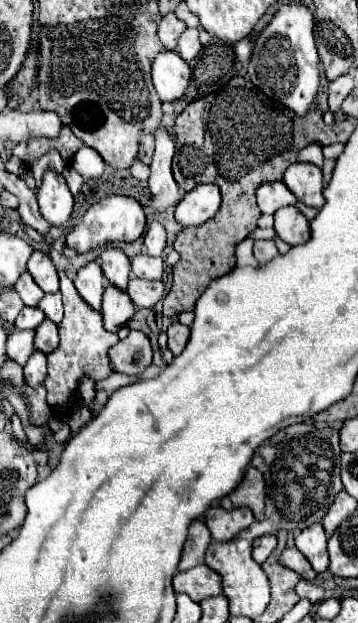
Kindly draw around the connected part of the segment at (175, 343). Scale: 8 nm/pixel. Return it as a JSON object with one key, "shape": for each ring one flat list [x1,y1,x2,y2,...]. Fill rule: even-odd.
{"shape":[[173,322,169,328,167,328,167,346,169,350,177,356,179,352,183,352,187,340,189,340,189,328,183,326,181,322]]}

